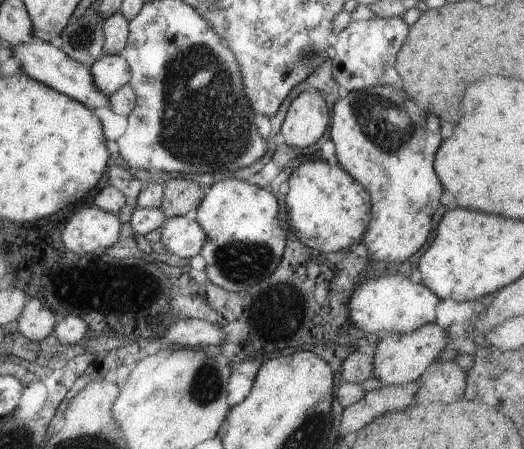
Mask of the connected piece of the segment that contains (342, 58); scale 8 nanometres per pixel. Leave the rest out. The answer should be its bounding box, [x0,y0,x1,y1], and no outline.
[331,16,409,92]

